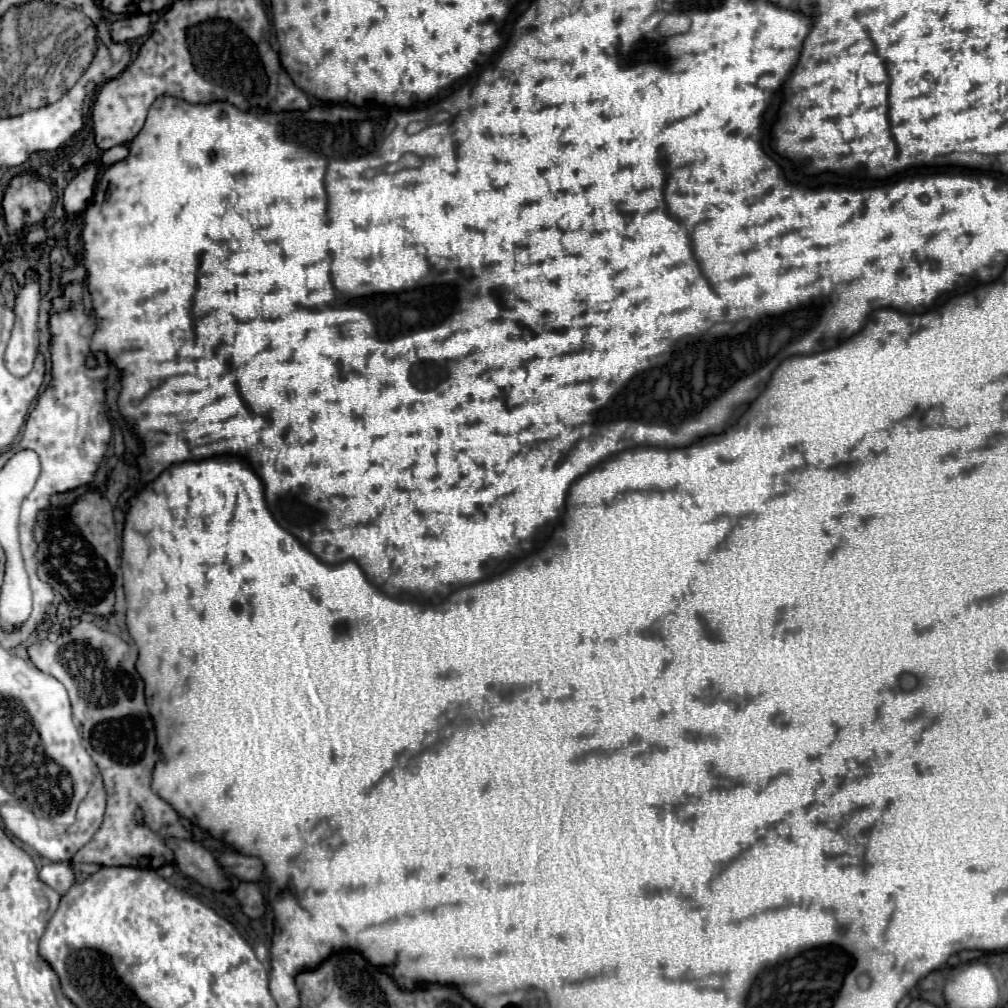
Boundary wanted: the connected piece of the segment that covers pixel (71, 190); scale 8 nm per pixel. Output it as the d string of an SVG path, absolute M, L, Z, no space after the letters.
M85 164L83 170L69 182L63 194L63 208L68 215L81 213L93 198L97 164Z

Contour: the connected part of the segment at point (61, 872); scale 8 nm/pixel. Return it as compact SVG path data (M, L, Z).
M53 862L53 864L45 864L39 870L39 880L63 896L75 882L75 874L69 862Z

